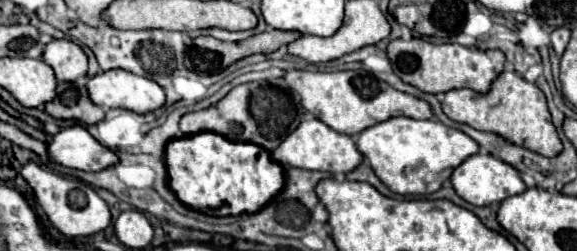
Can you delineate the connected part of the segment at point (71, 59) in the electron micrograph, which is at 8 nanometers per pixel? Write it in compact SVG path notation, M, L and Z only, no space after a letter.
M53 39L45 45L43 59L53 67L59 81L77 81L87 75L87 55L69 39Z

